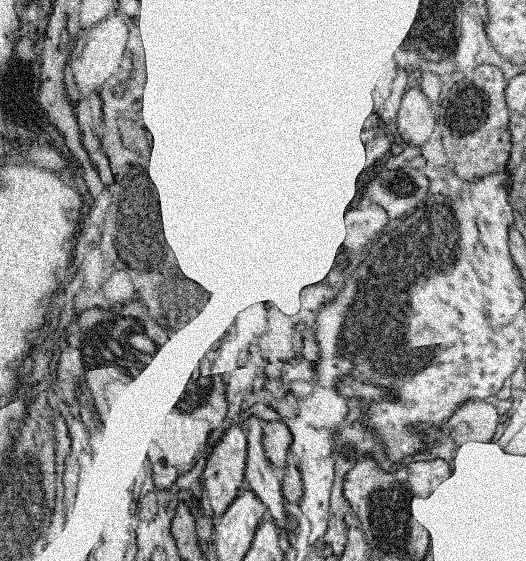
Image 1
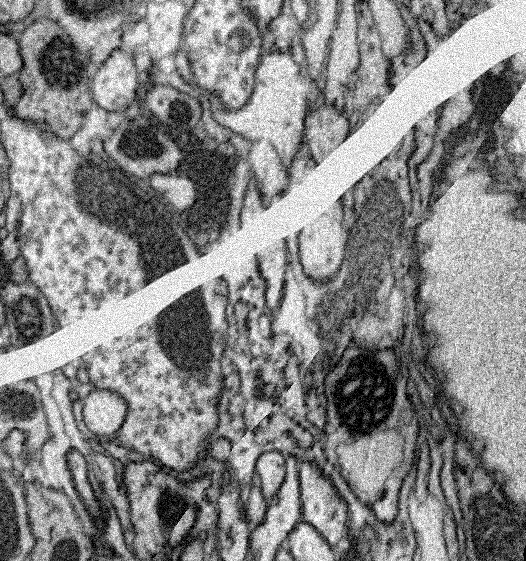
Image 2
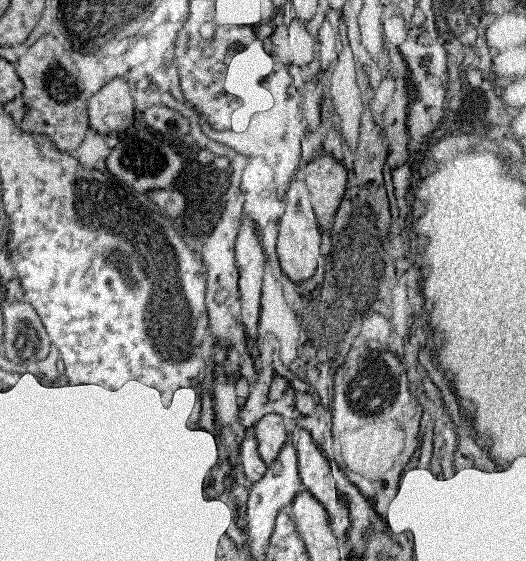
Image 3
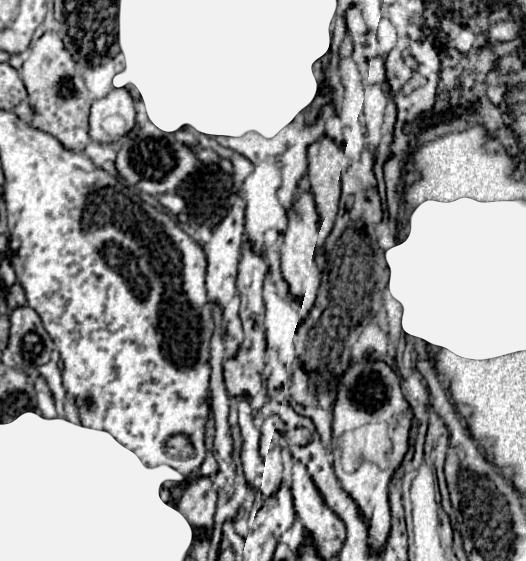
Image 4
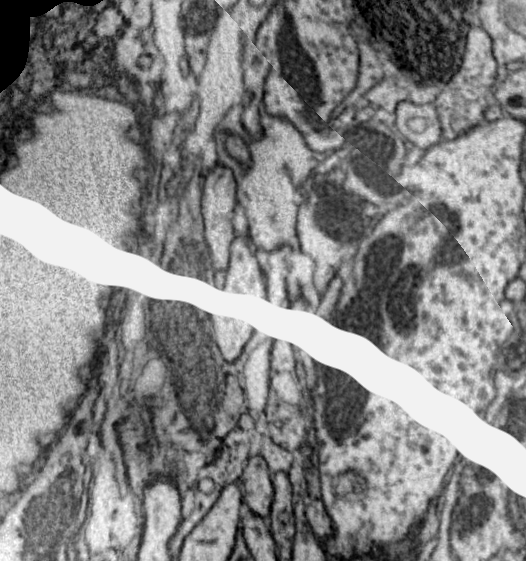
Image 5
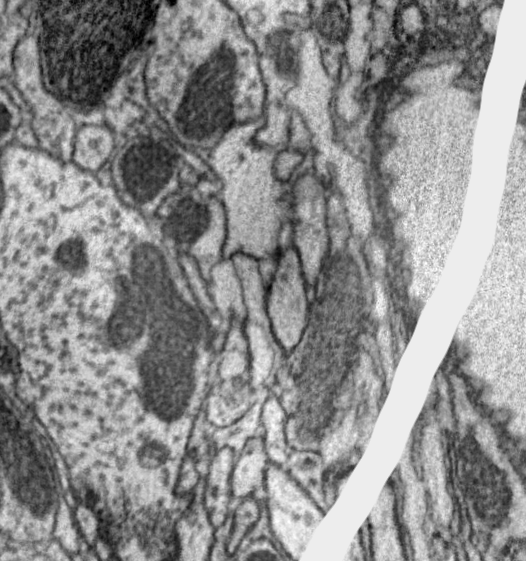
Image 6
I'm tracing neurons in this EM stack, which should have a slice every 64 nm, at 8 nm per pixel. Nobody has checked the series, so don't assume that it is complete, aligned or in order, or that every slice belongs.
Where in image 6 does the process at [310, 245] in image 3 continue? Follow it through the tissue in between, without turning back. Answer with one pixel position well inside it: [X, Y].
[285, 302]

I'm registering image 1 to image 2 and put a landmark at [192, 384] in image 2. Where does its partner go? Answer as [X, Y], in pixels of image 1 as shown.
[386, 393]

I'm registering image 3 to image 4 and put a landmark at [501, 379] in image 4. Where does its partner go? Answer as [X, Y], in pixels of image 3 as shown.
[505, 379]

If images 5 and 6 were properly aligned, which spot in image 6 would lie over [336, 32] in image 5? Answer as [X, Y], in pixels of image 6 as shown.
[172, 42]

